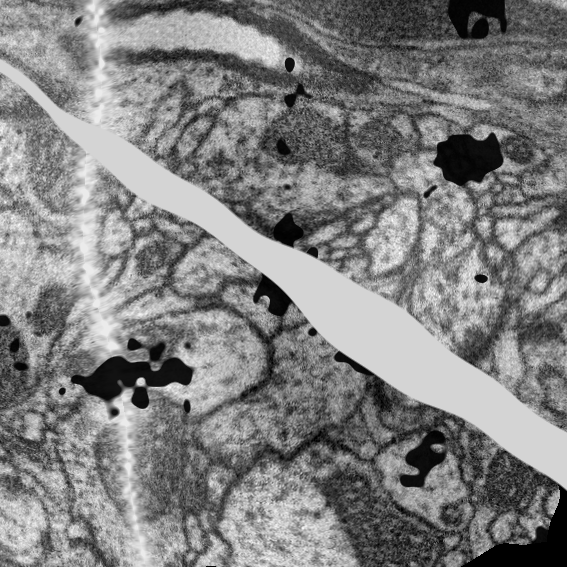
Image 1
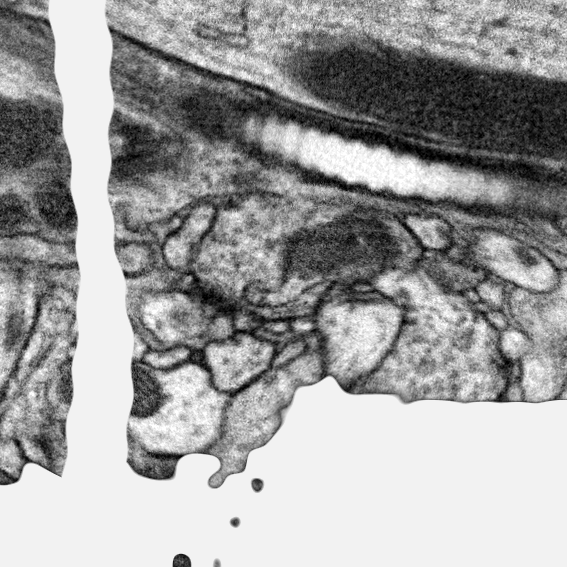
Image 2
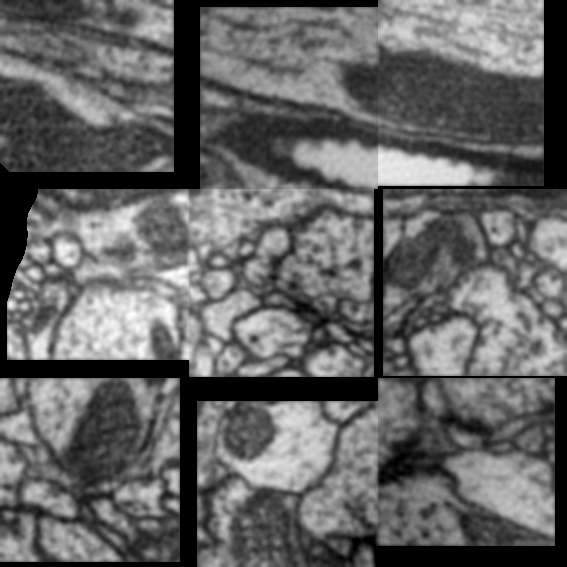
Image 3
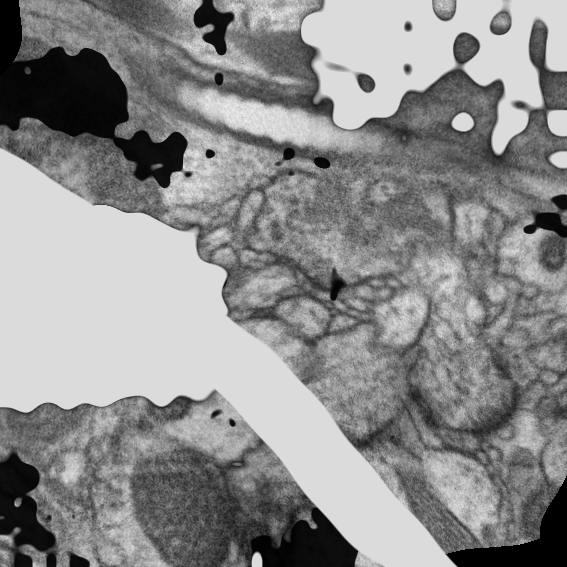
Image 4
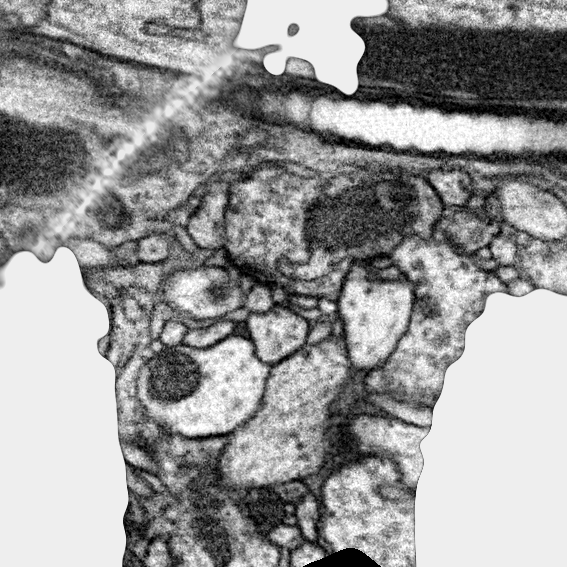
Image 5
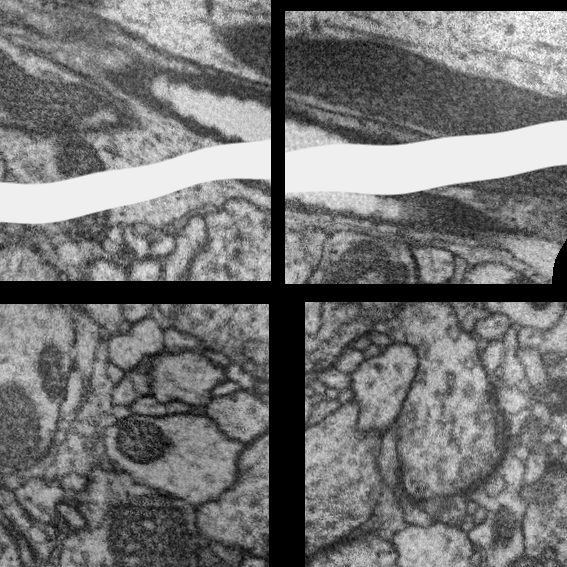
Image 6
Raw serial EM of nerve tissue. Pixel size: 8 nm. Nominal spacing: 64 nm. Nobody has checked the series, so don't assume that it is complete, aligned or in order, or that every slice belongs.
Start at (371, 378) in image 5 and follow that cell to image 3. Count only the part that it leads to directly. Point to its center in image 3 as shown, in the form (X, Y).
(432, 400)

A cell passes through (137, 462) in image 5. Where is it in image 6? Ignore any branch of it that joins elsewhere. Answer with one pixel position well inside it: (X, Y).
(73, 486)

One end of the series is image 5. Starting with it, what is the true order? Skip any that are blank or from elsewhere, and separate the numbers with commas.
5, 2, 3, 6, 4, 1

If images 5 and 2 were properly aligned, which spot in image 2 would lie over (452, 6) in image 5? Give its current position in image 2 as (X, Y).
(449, 44)

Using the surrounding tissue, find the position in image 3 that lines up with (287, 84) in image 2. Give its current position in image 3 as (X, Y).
(366, 109)

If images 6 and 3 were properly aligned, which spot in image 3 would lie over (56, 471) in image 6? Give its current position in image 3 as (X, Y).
(154, 458)

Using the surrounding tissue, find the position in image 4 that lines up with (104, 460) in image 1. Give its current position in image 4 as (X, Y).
(140, 497)

